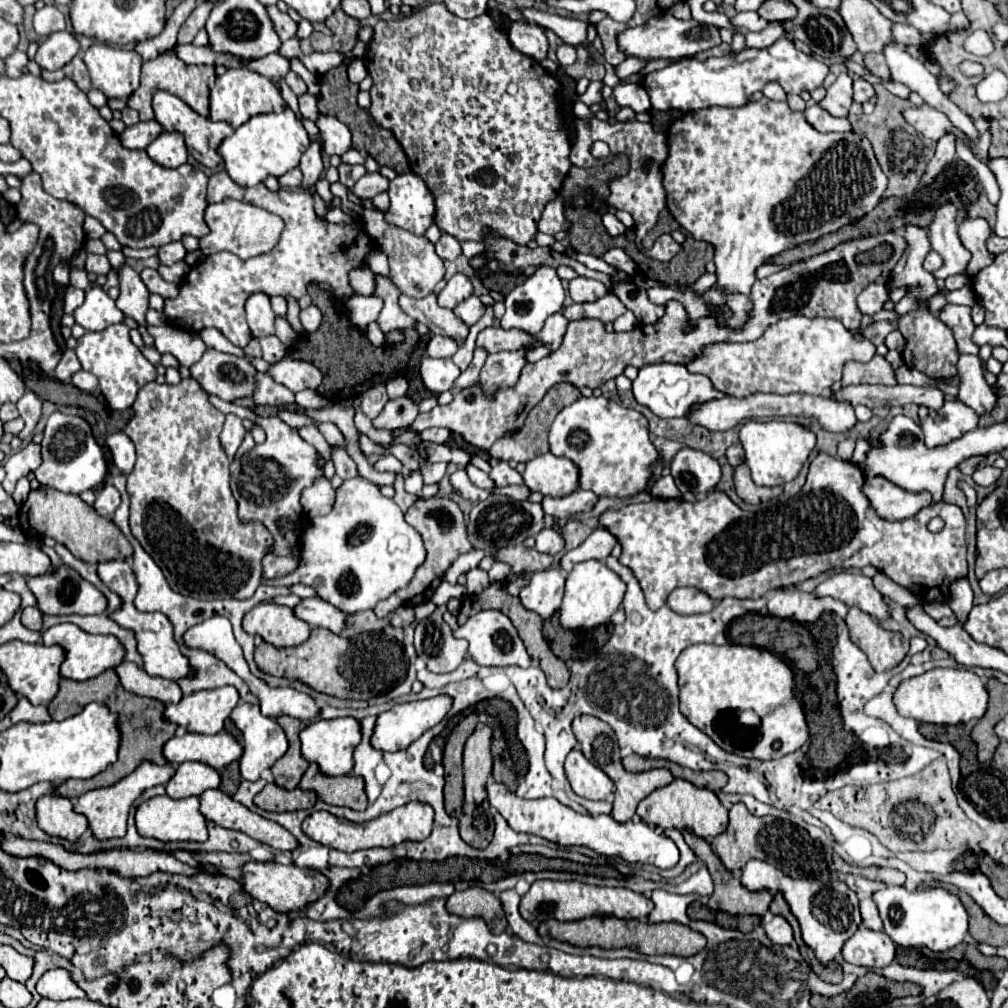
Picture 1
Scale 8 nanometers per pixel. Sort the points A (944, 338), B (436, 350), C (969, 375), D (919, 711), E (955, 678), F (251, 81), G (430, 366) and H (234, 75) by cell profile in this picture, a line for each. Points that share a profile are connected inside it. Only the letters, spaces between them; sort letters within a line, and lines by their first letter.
A
B
C
D E
F H
G

